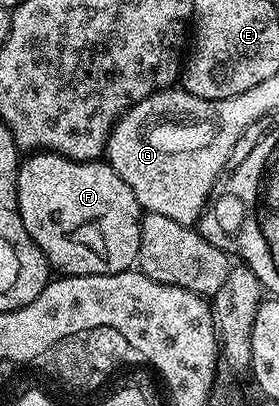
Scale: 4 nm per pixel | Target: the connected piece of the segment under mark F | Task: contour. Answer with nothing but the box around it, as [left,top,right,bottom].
[18,151,142,277]

